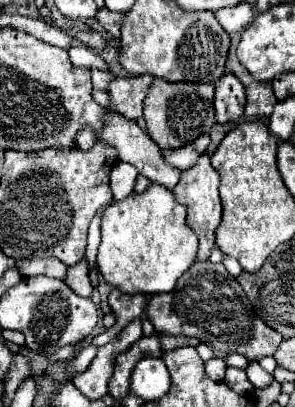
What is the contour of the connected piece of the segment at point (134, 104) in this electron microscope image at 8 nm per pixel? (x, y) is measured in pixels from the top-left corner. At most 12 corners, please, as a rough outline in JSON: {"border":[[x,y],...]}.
{"border":[[153,75],[115,77],[107,111],[129,121],[143,115]]}

